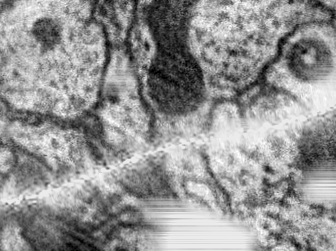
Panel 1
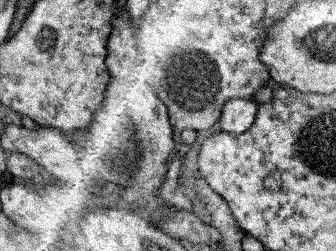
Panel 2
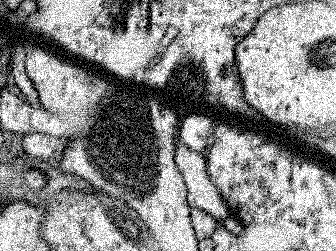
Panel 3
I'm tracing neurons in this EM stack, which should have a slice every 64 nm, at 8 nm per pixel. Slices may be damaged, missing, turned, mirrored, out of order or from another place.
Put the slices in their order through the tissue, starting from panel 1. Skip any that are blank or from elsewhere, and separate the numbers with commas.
1, 2, 3

